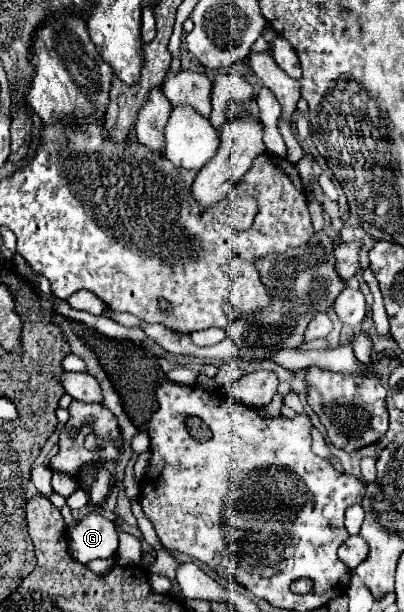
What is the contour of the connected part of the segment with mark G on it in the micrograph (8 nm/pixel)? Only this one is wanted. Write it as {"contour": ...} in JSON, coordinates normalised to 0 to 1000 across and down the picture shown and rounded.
{"contour":[[[243,838],[208,842],[168,864],[168,904],[198,920],[282,910],[287,894],[292,871],[282,855]]]}

